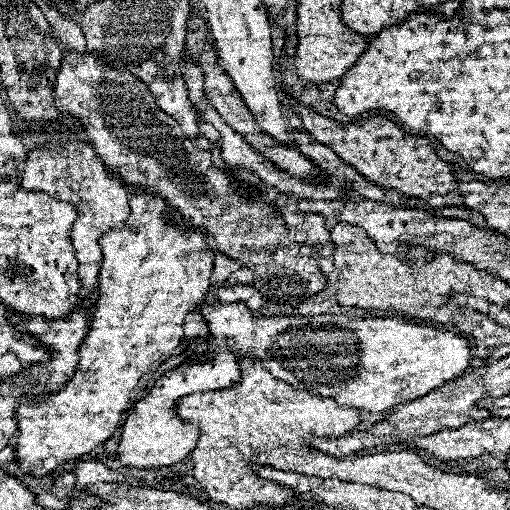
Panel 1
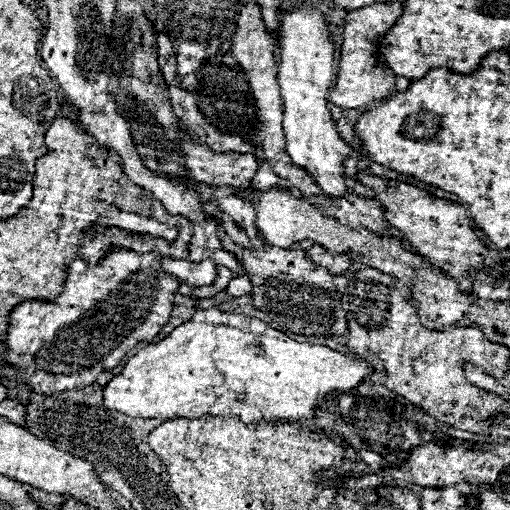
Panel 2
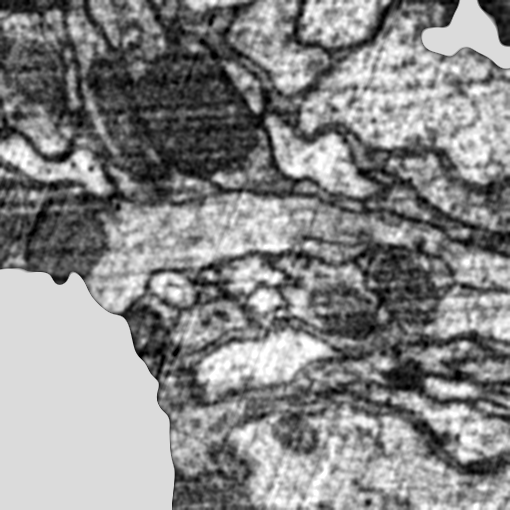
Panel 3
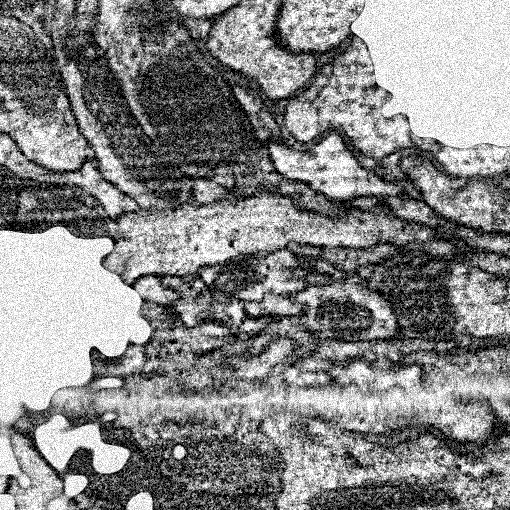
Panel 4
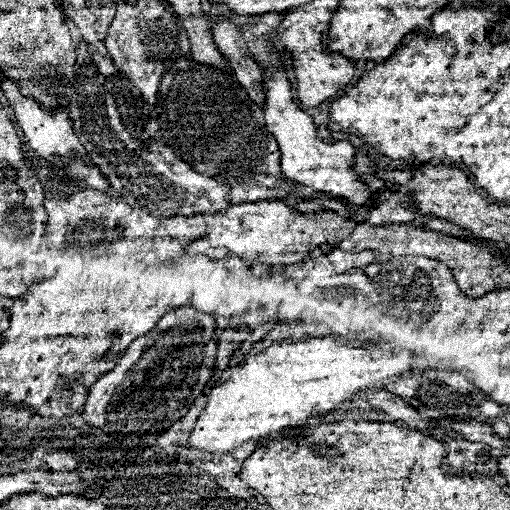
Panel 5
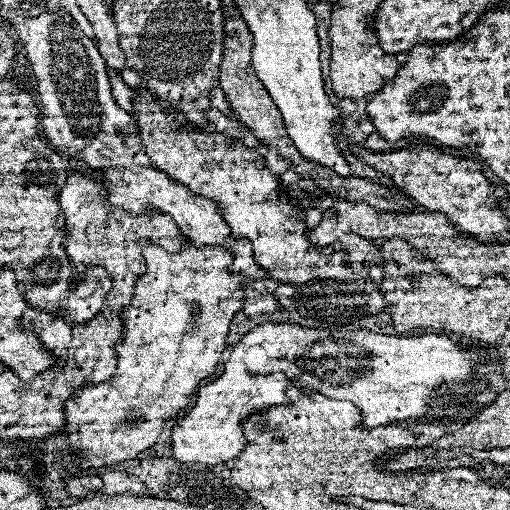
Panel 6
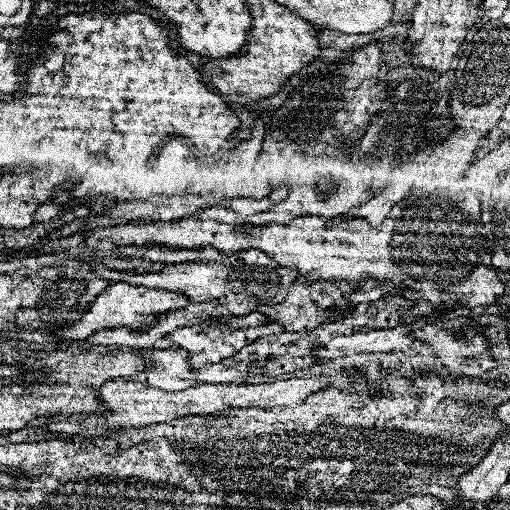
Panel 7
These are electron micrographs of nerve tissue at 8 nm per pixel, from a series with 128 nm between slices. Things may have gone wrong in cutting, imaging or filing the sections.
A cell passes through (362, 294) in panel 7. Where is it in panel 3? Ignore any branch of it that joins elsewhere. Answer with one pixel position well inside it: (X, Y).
(172, 287)

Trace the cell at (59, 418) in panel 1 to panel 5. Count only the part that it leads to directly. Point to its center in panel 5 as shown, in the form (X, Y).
(180, 355)

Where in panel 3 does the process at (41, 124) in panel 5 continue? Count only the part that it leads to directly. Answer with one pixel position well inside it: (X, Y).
(83, 167)

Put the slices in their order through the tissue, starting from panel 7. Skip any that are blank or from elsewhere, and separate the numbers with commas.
7, 4, 3, 5, 2, 6, 1

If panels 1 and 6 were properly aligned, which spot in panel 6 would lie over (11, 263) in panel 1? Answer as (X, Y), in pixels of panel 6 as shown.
(50, 273)

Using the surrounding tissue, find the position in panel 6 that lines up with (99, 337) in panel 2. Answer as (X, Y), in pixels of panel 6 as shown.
(165, 387)

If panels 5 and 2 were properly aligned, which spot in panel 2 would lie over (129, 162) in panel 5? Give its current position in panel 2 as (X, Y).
(143, 115)

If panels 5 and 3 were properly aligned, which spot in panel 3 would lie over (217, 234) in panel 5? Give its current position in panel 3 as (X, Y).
(198, 222)

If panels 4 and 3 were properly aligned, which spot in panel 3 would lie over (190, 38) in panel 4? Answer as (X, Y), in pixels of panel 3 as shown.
(196, 38)

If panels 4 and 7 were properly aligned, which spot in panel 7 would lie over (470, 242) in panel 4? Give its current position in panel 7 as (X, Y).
(26, 241)

